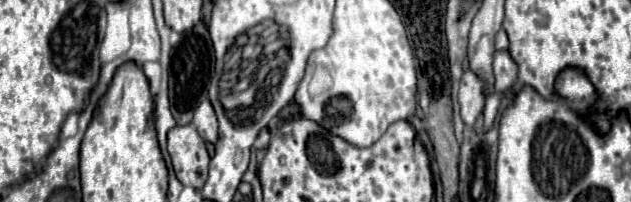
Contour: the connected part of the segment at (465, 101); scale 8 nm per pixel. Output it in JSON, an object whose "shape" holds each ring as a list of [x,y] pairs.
{"shape":[[[465,71],[459,89],[459,107],[461,107],[461,119],[467,127],[475,125],[477,117],[485,107],[485,95],[481,93],[481,89],[483,89],[481,79],[473,71]]]}

